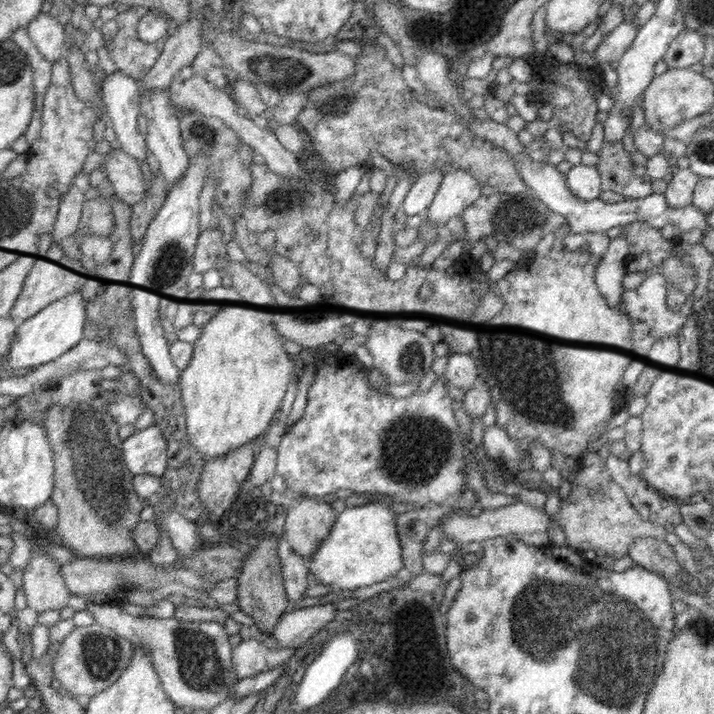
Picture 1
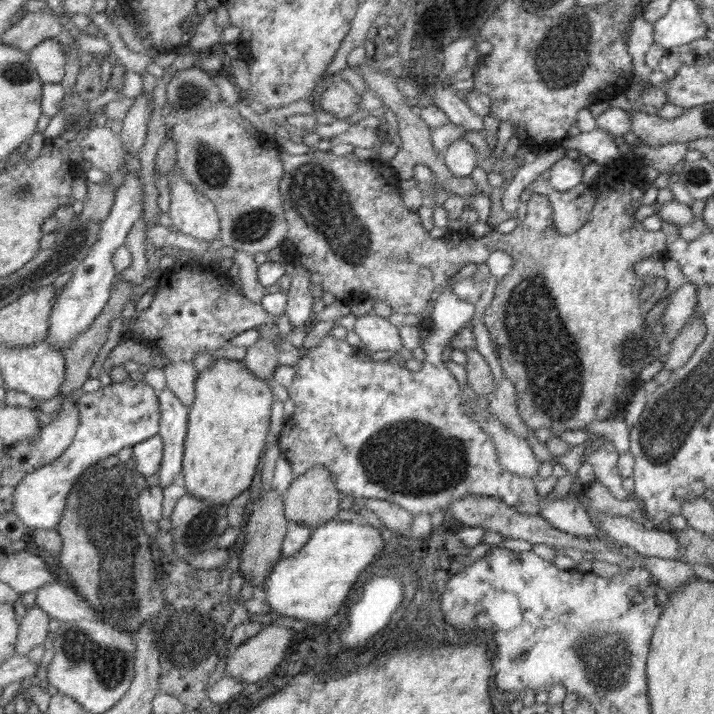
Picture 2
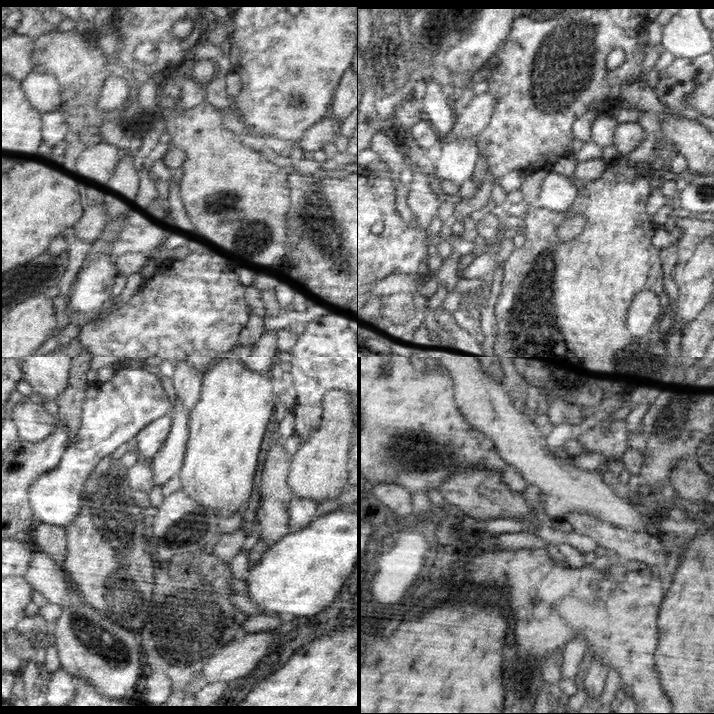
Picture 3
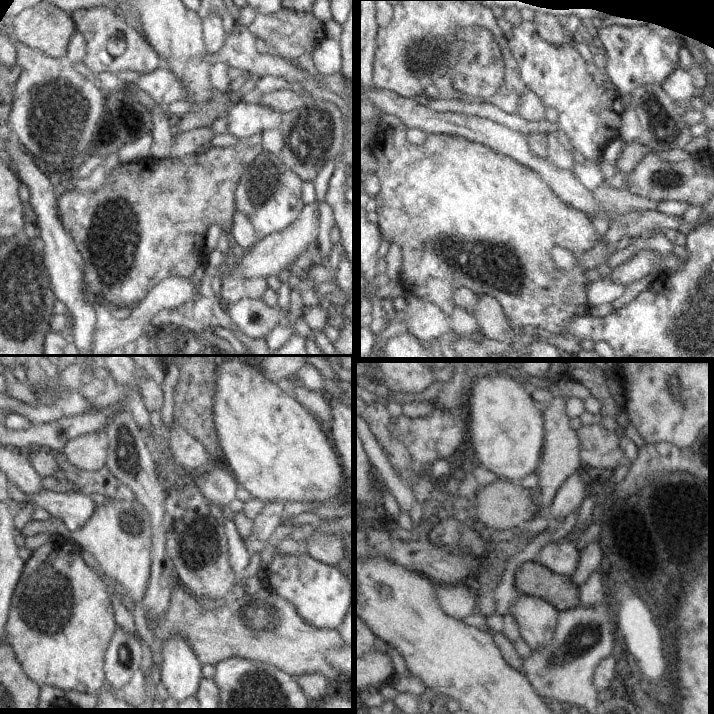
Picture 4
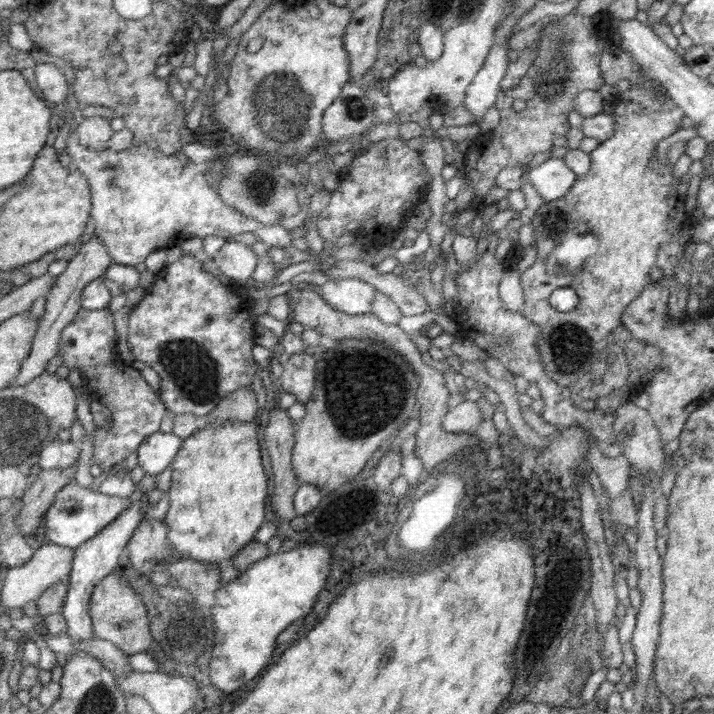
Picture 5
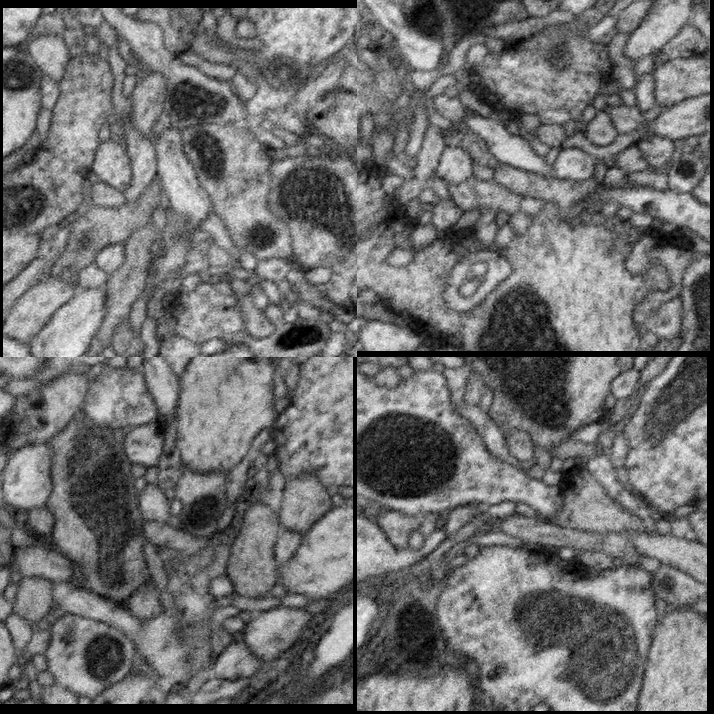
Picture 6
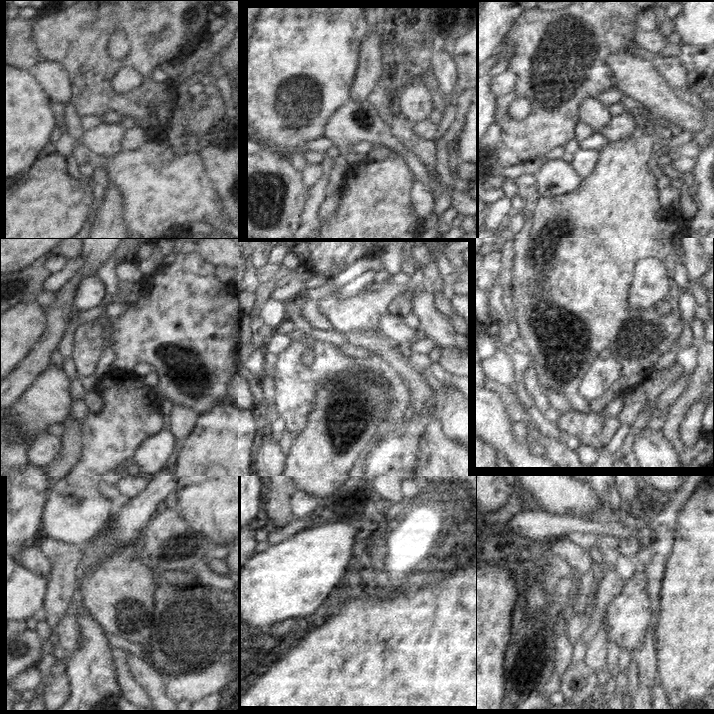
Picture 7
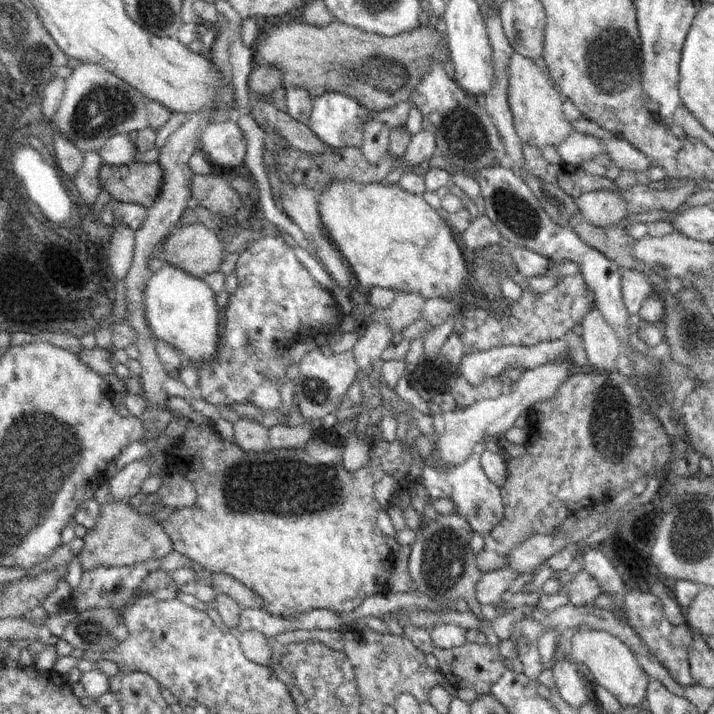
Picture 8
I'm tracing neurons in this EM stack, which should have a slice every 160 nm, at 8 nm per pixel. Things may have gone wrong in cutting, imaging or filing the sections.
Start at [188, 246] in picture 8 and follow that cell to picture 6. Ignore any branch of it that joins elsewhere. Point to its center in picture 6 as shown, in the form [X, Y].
[305, 500]

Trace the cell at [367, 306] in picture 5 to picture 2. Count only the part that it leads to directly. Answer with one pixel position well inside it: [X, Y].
[378, 334]

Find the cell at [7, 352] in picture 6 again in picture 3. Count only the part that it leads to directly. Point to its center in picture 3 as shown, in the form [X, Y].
[49, 367]

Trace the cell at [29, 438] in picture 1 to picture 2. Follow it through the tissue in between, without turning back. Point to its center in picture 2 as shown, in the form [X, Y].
[125, 414]

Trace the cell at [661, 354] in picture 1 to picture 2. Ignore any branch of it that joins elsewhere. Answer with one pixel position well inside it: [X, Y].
[681, 307]

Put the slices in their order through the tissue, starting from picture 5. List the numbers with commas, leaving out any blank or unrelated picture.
5, 7, 3, 2, 6, 1, 8, 4

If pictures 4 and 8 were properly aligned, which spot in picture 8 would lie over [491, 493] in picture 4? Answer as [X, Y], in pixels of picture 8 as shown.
[194, 257]

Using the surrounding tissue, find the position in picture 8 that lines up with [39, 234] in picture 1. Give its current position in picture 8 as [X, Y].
[585, 102]

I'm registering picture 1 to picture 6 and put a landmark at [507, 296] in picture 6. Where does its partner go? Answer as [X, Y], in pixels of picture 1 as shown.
[508, 318]

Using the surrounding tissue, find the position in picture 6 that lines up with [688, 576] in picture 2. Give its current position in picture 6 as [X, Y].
[680, 573]

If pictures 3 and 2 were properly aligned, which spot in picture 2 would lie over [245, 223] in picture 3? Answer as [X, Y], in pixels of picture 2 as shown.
[249, 203]

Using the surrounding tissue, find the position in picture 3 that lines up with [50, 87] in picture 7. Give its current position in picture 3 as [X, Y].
[40, 106]

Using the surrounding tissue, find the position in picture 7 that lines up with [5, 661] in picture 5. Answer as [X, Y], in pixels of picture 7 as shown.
[11, 657]

